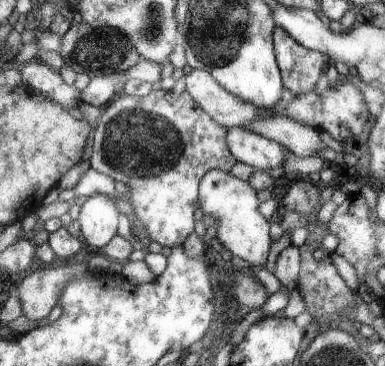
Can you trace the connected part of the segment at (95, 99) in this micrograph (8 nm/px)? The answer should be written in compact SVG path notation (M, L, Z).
M112 72L106 76L97 76L90 80L89 84L80 91L80 100L104 108L115 96L124 91L124 86L129 80L124 76L126 72Z

